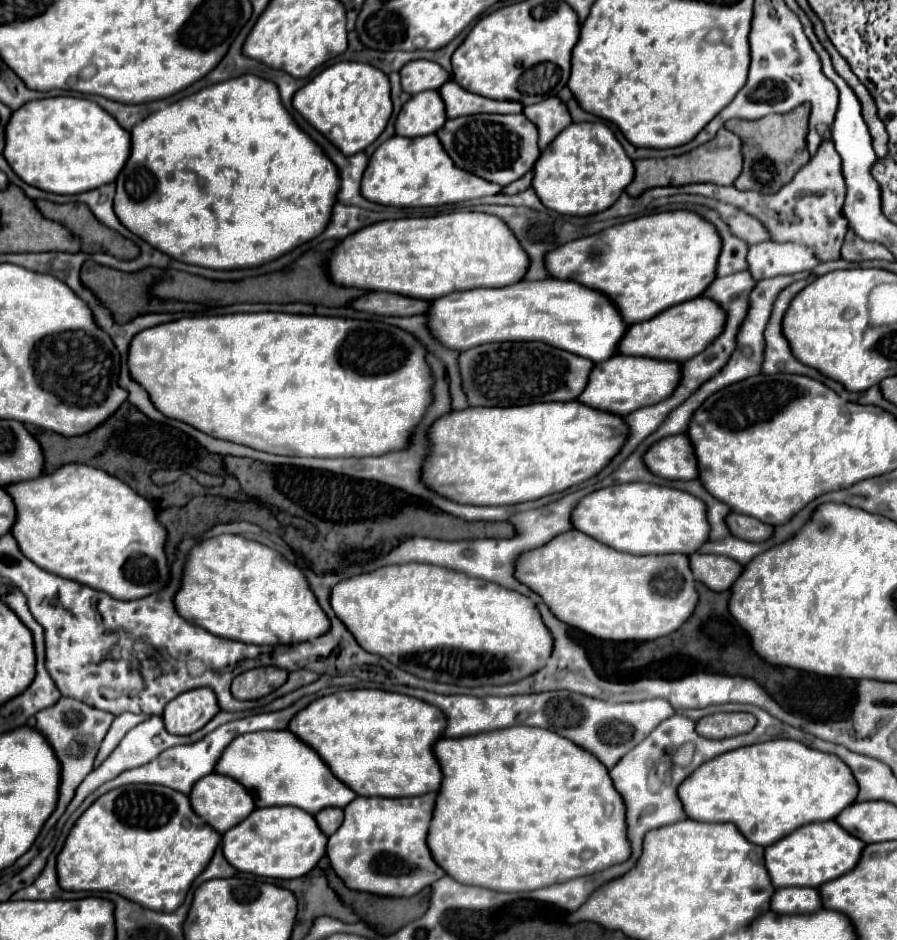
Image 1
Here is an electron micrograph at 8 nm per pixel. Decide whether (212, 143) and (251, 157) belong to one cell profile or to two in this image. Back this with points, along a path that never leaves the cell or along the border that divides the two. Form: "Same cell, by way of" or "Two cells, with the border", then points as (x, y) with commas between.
Same cell, by way of (228, 158)

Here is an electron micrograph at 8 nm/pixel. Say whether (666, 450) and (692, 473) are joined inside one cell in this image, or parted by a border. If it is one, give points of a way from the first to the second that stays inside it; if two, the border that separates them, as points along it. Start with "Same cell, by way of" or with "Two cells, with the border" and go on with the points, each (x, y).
Same cell, by way of (672, 455)

